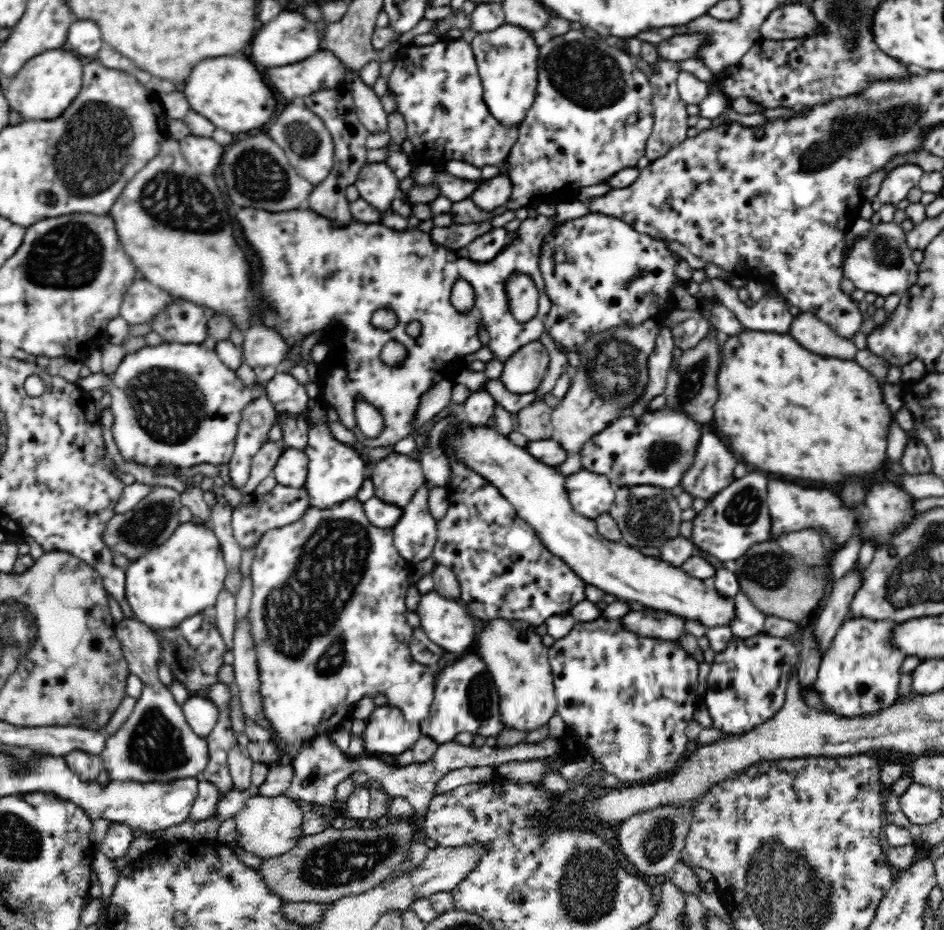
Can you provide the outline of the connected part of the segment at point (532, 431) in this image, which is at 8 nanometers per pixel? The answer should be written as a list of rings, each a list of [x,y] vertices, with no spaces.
[[[542,400],[534,401],[515,415],[516,429],[527,440],[551,439],[554,432],[551,423],[553,409]]]

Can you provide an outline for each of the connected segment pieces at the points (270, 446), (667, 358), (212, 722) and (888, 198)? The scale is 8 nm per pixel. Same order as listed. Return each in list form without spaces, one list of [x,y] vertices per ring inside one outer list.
[[[267,441],[258,453],[252,457],[251,471],[248,480],[244,482],[244,486],[240,488],[243,495],[254,493],[256,487],[266,476],[273,476],[272,468],[275,461],[280,458],[280,455],[285,451],[281,442]]]
[[[663,325],[660,334],[656,337],[654,348],[652,348],[646,369],[648,369],[648,380],[644,384],[644,394],[636,398],[630,406],[630,414],[642,416],[649,411],[649,402],[656,396],[664,394],[666,390],[666,376],[670,372],[672,360],[674,360],[674,339],[670,329]]]
[[[189,697],[182,708],[194,734],[206,739],[218,723],[219,713],[215,704],[206,697]]]
[[[916,164],[898,165],[884,176],[876,198],[882,205],[894,205],[896,208],[908,197],[913,188],[918,186],[923,175],[922,168]]]

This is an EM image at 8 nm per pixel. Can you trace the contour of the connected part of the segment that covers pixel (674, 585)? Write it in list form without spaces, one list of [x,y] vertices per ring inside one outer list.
[[[456,420],[456,423],[449,423],[442,431],[439,442],[444,453],[451,452],[468,469],[478,473],[486,481],[490,481],[490,484],[500,491],[500,495],[508,499],[508,502],[516,509],[517,515],[536,531],[544,546],[552,554],[567,562],[568,566],[586,584],[594,584],[602,592],[614,594],[616,598],[621,598],[621,600],[636,600],[650,609],[670,613],[684,619],[685,622],[702,623],[706,630],[716,628],[716,626],[731,626],[731,622],[737,615],[734,596],[722,596],[716,590],[713,579],[700,580],[684,572],[682,567],[666,562],[662,558],[657,559],[657,557],[644,555],[640,550],[629,547],[622,542],[604,539],[598,533],[594,519],[574,512],[565,487],[565,476],[558,467],[548,466],[528,453],[524,447],[515,446],[511,439],[504,436],[502,432],[498,432],[495,426],[488,424],[474,426],[467,420]]]

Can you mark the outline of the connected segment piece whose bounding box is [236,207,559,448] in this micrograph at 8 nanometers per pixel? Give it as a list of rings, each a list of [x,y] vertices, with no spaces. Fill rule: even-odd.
[[[307,207],[292,210],[292,212],[280,212],[280,214],[254,208],[242,208],[236,212],[236,218],[240,220],[244,228],[244,236],[262,252],[266,276],[264,276],[264,282],[259,284],[259,290],[280,315],[277,331],[286,344],[292,347],[302,336],[323,331],[332,319],[338,321],[330,340],[323,339],[330,341],[331,350],[325,357],[318,360],[320,370],[317,380],[321,381],[321,385],[316,400],[334,408],[338,414],[338,422],[352,431],[356,435],[356,440],[366,447],[396,445],[398,440],[413,434],[410,422],[418,410],[420,396],[432,384],[440,380],[450,380],[454,385],[454,378],[458,376],[458,372],[469,368],[469,365],[460,360],[464,354],[472,355],[480,348],[487,347],[494,358],[502,363],[519,348],[526,346],[529,342],[538,341],[544,332],[544,322],[547,321],[552,302],[545,291],[546,285],[539,260],[546,236],[559,227],[556,215],[528,217],[520,222],[520,227],[511,235],[504,249],[492,260],[484,262],[460,257],[453,249],[434,243],[430,234],[418,228],[398,231],[380,223],[366,224],[358,221],[353,221],[346,228],[335,228],[332,221],[324,219],[324,216],[319,216]],[[513,273],[527,274],[535,280],[539,290],[539,312],[528,322],[515,320],[508,309],[504,282]],[[457,280],[466,280],[472,285],[475,302],[470,311],[458,311],[451,304],[451,292]],[[380,308],[391,308],[397,314],[396,326],[392,330],[382,330],[372,326],[370,322],[372,314]],[[412,321],[418,321],[422,326],[420,336],[410,336],[405,331],[407,324]],[[480,324],[486,324],[488,327],[490,341],[487,346],[478,339]],[[390,340],[402,342],[408,349],[407,359],[401,365],[388,366],[381,359],[382,349]],[[362,401],[376,407],[384,419],[382,432],[375,439],[366,437],[357,425],[355,406]]]

